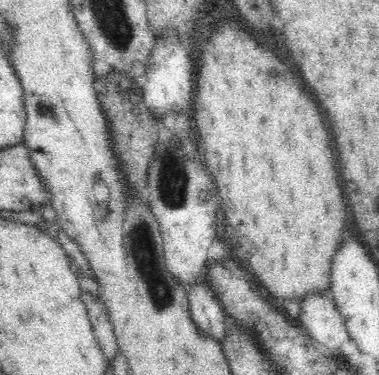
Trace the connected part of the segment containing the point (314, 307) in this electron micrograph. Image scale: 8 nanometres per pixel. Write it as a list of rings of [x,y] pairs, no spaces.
[[[310,292],[299,302],[298,322],[310,338],[320,342],[336,356],[342,356],[341,344],[349,334],[342,321],[342,315],[329,294]]]

